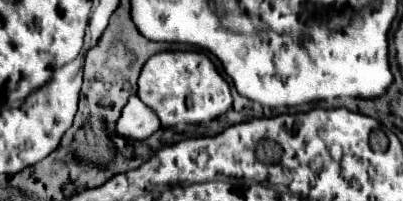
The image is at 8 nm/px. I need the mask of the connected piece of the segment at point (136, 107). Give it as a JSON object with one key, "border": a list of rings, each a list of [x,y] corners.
{"border":[[[133,95],[129,99],[129,103],[123,107],[121,117],[117,119],[115,131],[129,139],[147,139],[159,127],[161,125],[159,125],[157,115],[153,111],[149,111],[149,107],[137,95]]]}

